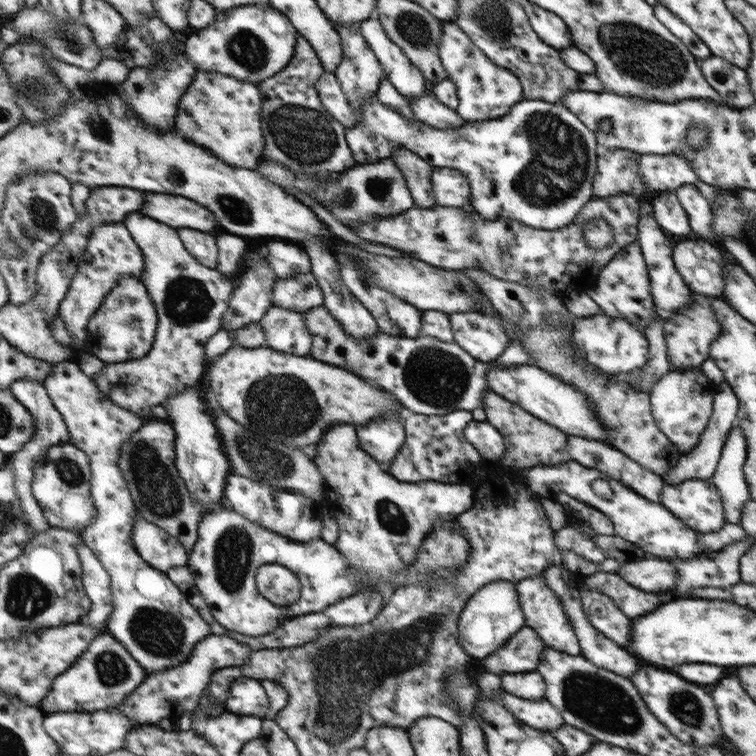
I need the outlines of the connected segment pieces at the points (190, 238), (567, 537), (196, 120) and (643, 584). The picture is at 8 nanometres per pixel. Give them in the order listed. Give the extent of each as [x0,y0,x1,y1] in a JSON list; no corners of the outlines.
[[179,228,219,270],[555,527,605,564],[176,70,265,171],[614,557,676,593]]

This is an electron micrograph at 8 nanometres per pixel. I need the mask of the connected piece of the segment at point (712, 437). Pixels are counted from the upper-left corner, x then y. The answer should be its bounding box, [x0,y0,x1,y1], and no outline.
[664,382,739,485]

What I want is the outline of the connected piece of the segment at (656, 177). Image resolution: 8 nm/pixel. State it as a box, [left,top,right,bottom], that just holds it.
[637,153,699,198]

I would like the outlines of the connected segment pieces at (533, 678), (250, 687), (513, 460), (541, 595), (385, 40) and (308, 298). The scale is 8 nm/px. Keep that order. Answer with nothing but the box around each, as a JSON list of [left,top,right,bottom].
[[502,672,547,700],[224,677,269,718],[483,390,572,470],[515,575,582,656],[359,15,426,98],[271,272,324,314]]

